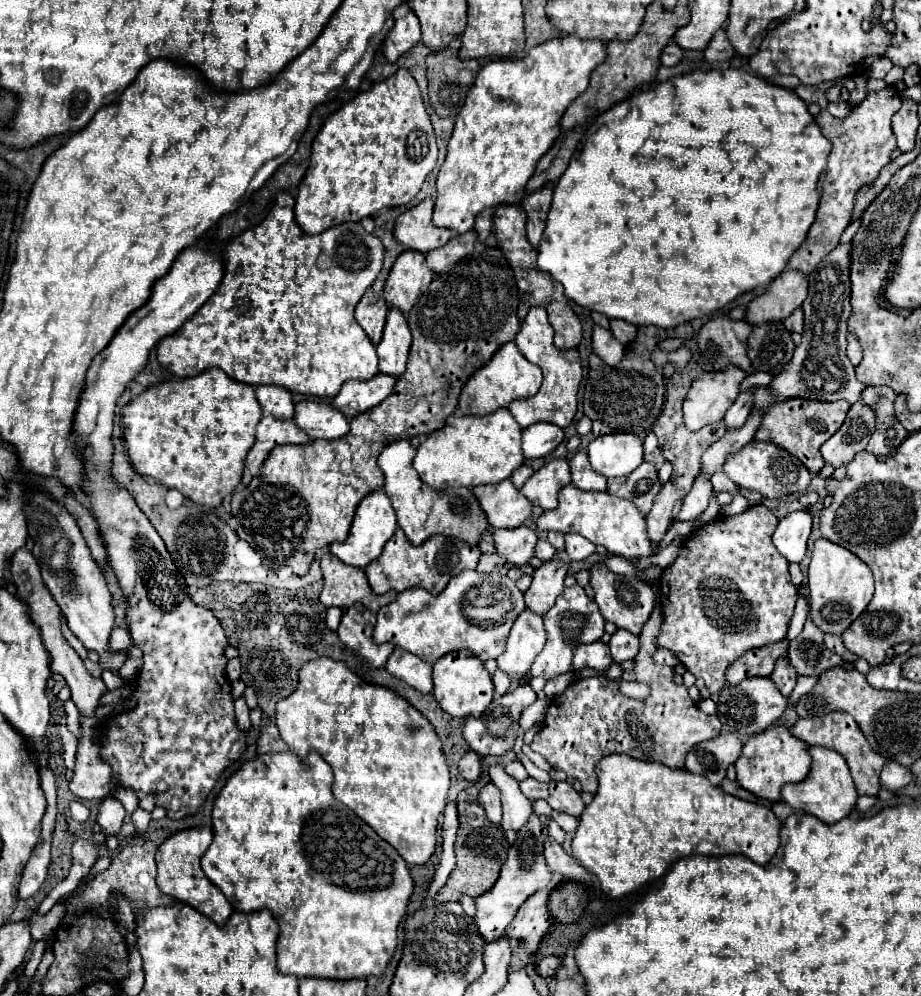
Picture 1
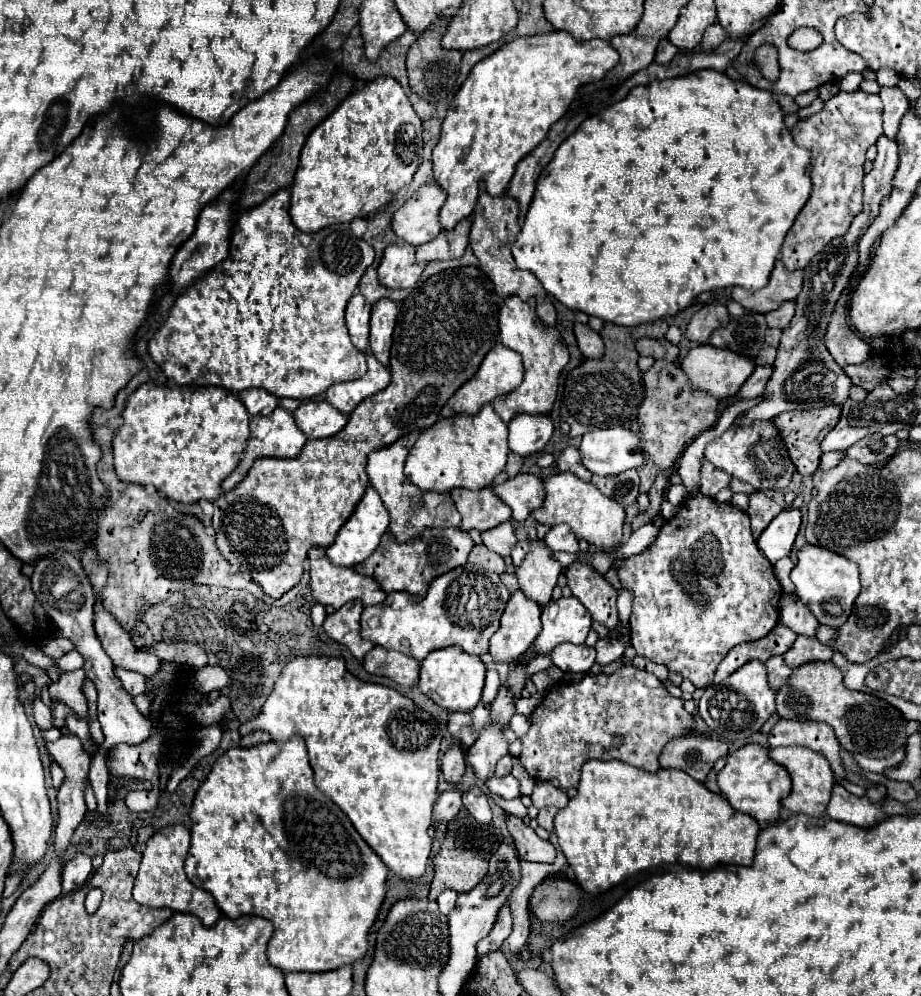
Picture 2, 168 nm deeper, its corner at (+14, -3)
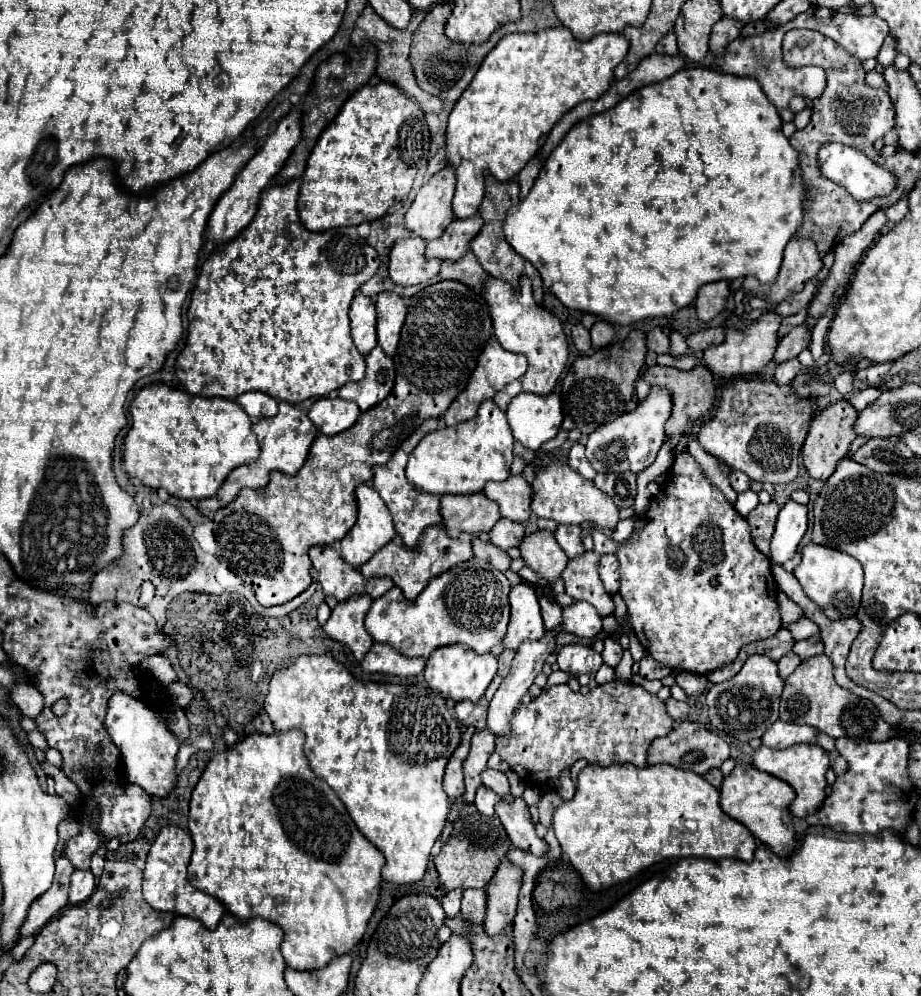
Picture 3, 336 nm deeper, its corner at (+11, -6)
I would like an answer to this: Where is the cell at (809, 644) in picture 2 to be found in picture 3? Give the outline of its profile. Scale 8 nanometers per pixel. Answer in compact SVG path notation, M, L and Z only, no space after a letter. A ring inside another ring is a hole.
M811 636L811 638L807 638L807 640L799 640L799 642L795 642L793 652L795 652L797 656L801 656L801 660L807 660L807 658L811 658L811 656L823 654L821 638L819 638L819 636Z

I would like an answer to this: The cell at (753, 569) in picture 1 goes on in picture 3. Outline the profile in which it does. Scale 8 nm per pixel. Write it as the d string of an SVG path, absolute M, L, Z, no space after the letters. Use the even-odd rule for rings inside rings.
M689 450L675 456L667 482L651 498L647 512L635 520L643 520L645 526L615 552L621 568L619 594L627 602L635 636L657 662L693 674L709 674L733 662L741 646L765 640L781 628L769 558L755 548L747 520L737 514L719 488L711 486Z

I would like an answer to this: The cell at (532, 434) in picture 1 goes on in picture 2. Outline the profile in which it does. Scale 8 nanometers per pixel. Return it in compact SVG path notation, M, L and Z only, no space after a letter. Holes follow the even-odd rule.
M518 415L508 423L508 445L520 457L528 457L546 447L552 437L554 425L548 415Z

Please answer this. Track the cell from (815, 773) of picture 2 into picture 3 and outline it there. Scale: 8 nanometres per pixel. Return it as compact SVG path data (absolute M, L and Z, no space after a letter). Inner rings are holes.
M797 744L797 746L789 746L785 750L773 750L767 746L759 746L753 756L751 756L751 764L755 768L759 768L761 772L767 772L783 782L787 782L793 790L795 790L795 800L791 802L791 814L805 818L813 812L817 812L825 800L825 772L829 770L829 756L827 752L817 746L817 744Z

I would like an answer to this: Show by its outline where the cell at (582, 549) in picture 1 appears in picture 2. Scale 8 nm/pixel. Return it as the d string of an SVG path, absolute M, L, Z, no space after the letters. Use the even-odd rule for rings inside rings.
M556 525L548 531L548 535L544 537L544 543L552 549L552 551L566 551L566 553L578 553L578 539L576 535L570 531L568 525Z

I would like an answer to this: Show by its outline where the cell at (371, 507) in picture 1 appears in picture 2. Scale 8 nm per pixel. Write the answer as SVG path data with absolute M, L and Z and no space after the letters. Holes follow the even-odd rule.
M368 487L364 497L360 499L360 503L356 505L354 513L350 515L350 519L338 531L336 541L326 549L330 563L338 565L338 567L356 567L358 563L366 561L380 545L380 537L386 533L386 529L388 529L388 511L384 507L382 499L378 497L378 493L372 487Z

